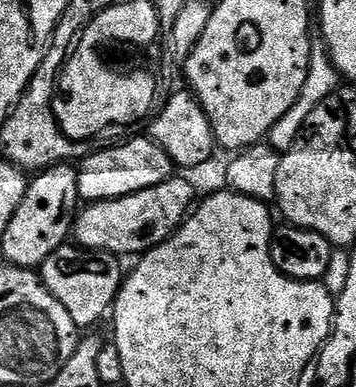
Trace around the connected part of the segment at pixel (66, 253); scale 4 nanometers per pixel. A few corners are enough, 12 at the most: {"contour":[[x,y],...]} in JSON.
{"contour":[[57,248],[45,288],[80,328],[112,313],[125,270],[114,254]]}

